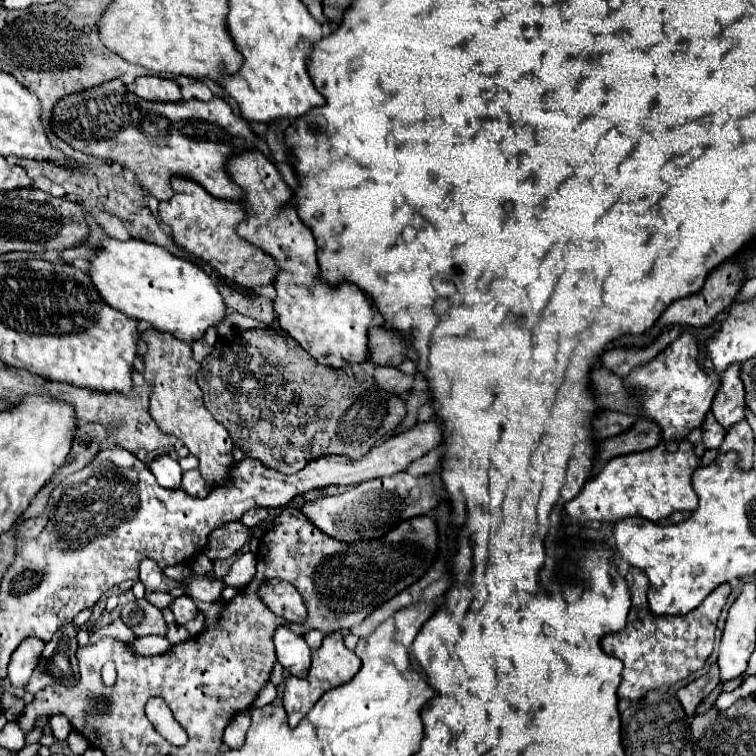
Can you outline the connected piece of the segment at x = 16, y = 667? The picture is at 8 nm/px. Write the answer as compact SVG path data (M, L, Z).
M28 637L28 641L24 641L24 645L16 649L16 653L12 653L12 661L8 665L8 679L14 687L24 687L30 681L32 671L40 661L42 649L42 641L36 641L36 637Z

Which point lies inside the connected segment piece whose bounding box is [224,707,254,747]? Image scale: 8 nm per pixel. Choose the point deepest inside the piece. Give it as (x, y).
(234, 735)

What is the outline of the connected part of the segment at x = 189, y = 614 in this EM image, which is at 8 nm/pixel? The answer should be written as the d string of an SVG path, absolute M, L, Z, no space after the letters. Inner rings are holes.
M182 595L182 597L174 599L172 611L174 611L176 623L180 623L180 625L196 619L196 615L198 615L198 607L196 607L196 603L188 595Z

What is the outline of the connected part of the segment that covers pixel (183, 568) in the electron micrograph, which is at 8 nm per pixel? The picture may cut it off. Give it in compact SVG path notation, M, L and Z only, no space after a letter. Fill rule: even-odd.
M171 565L166 567L166 569L162 569L162 571L164 571L166 577L176 579L176 581L180 581L180 579L184 579L184 577L188 577L188 575L192 575L192 571L188 569L188 565Z

